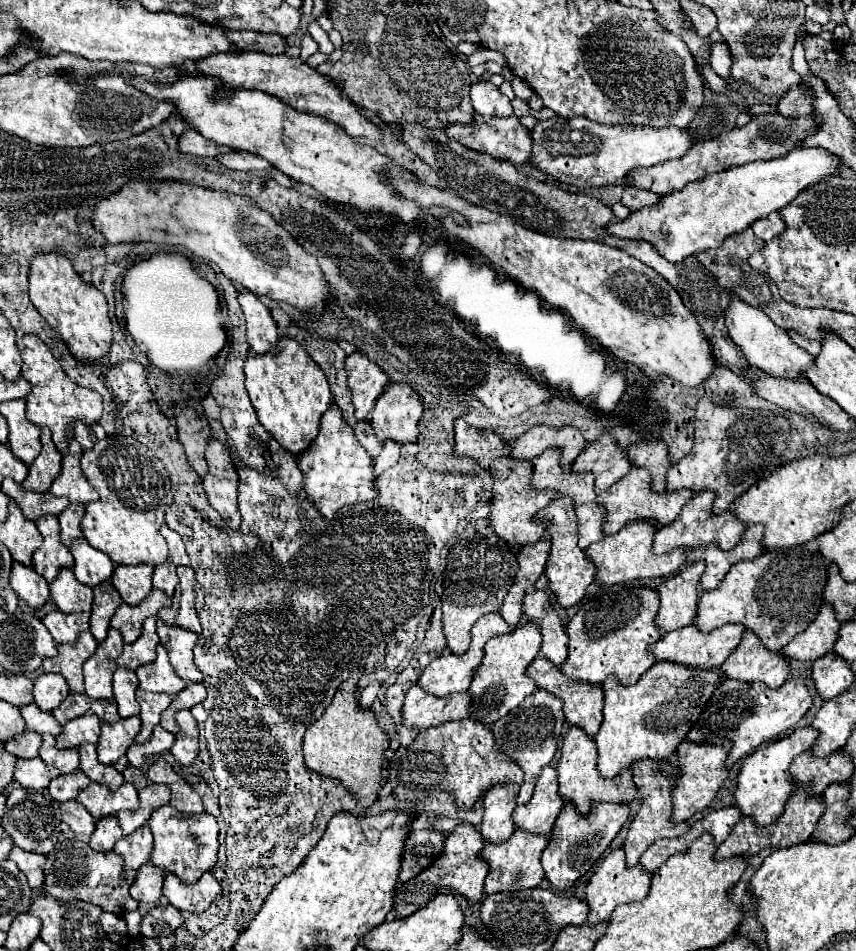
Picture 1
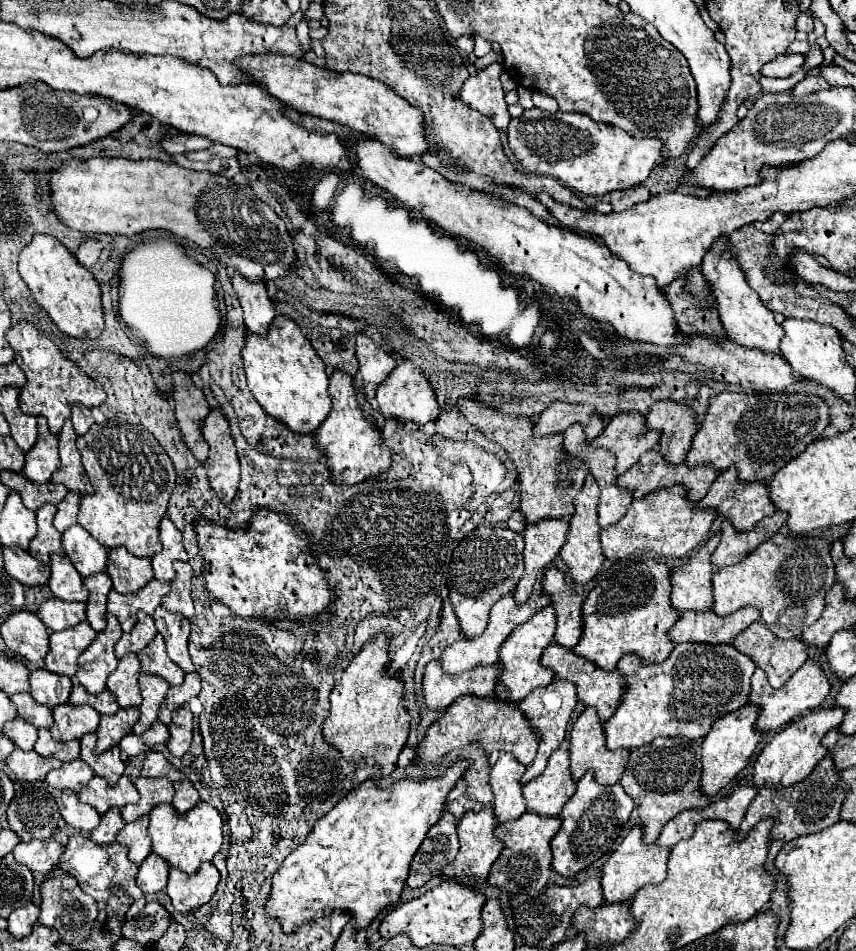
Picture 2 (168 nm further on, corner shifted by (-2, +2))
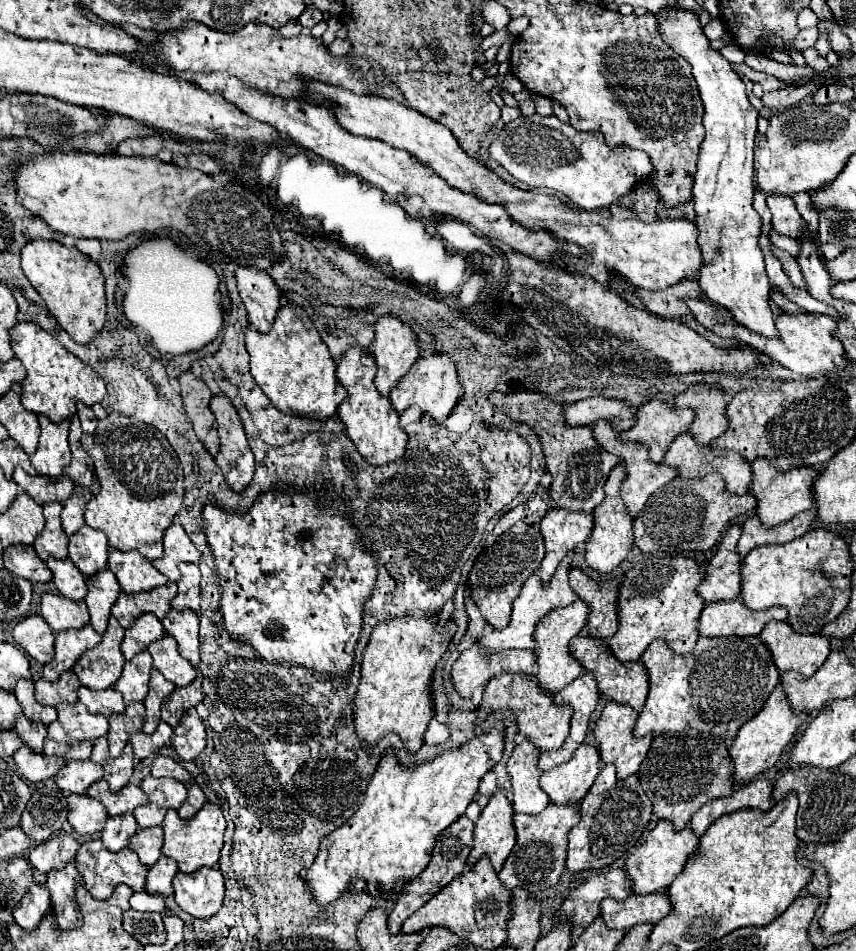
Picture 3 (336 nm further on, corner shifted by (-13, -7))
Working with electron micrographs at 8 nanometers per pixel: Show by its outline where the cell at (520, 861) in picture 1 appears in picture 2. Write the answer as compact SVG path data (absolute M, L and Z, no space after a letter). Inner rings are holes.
M531 811L523 813L515 823L503 823L503 827L495 829L499 841L503 841L503 851L499 859L491 865L487 883L509 895L515 893L539 893L545 889L549 879L549 863L551 863L551 837L559 831L561 819L543 819L541 815L533 815Z

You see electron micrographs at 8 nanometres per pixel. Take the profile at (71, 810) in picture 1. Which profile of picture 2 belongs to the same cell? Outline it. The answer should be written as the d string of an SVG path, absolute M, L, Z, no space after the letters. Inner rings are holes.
M63 791L61 797L57 799L57 805L61 817L75 829L93 831L101 821L101 815L95 811L95 807L81 803L73 791Z

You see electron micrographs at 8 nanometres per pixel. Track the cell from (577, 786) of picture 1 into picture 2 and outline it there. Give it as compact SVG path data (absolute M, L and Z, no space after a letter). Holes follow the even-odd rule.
M585 709L577 717L577 721L573 723L569 757L571 757L571 779L573 781L579 781L587 771L593 771L595 773L595 781L599 785L615 785L615 783L619 783L619 779L623 775L623 769L627 767L629 751L607 751L603 725L601 725L595 709Z

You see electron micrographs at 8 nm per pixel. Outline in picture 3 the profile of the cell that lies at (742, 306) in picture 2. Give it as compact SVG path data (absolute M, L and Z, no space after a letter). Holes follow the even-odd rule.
M668 12L666 16L658 16L662 38L668 40L668 44L674 48L676 54L680 54L690 66L692 76L698 84L698 92L704 106L704 128L706 138L700 148L698 158L698 172L694 182L694 210L696 210L696 226L698 226L698 246L702 250L702 270L700 270L700 288L702 294L718 304L722 304L726 310L734 314L734 318L762 334L762 336L778 336L778 330L772 320L772 310L768 304L770 296L770 284L764 268L764 256L758 246L758 238L762 234L762 218L752 208L752 194L754 194L754 138L756 138L756 120L758 110L750 104L744 82L740 76L732 70L730 62L720 56L718 50L710 48L708 38L700 30L698 18L690 12Z

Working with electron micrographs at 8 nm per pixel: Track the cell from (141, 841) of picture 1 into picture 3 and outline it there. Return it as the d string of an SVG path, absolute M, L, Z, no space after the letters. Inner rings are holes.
M154 826L154 828L138 830L130 838L130 848L138 854L142 864L152 866L162 856L162 852L160 852L160 848L162 848L162 828Z

